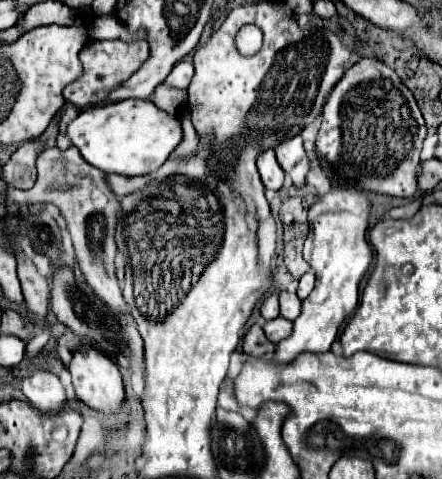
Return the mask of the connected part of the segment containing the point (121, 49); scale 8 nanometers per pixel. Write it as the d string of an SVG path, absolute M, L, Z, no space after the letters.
M116 39L116 41L90 41L88 45L84 45L82 57L80 57L82 65L84 65L84 75L64 89L66 101L74 103L76 107L104 103L108 99L110 91L120 87L124 81L128 81L130 75L140 69L140 65L146 61L146 57L149 55L149 44L144 40L132 43L120 41L120 39Z

